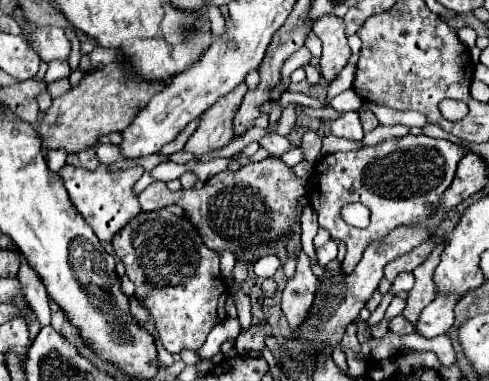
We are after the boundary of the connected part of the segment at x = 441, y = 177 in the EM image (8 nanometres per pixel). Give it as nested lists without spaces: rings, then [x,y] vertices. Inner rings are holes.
[[[404,136],[388,138],[374,146],[356,152],[334,152],[322,156],[314,166],[308,180],[308,200],[318,214],[318,224],[326,228],[334,240],[346,244],[346,258],[342,272],[354,270],[360,262],[362,252],[372,244],[380,242],[394,228],[402,224],[414,224],[434,212],[440,204],[442,194],[452,184],[458,162],[466,156],[468,148],[450,140],[436,140],[430,136]],[[348,202],[362,202],[370,210],[370,226],[354,228],[340,220],[340,208]]]

